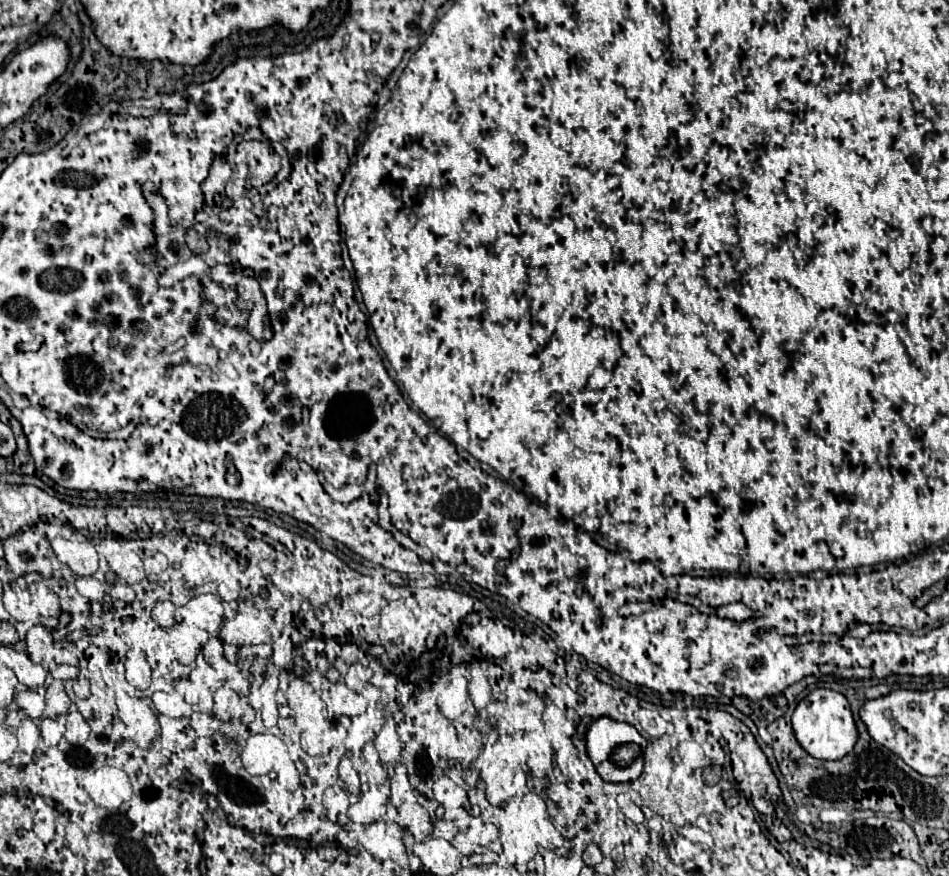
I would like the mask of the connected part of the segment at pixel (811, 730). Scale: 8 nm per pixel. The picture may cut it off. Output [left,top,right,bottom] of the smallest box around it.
[793,689,859,761]

